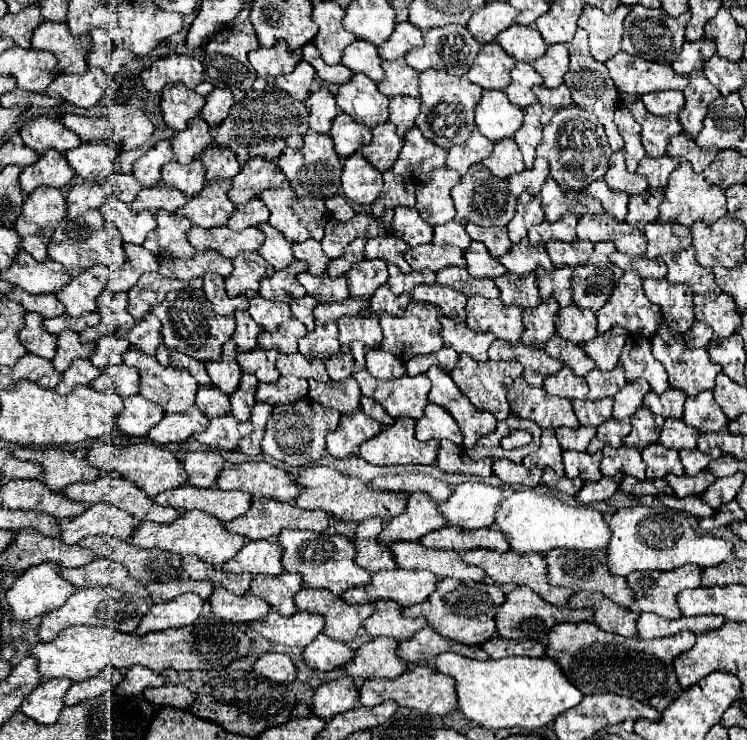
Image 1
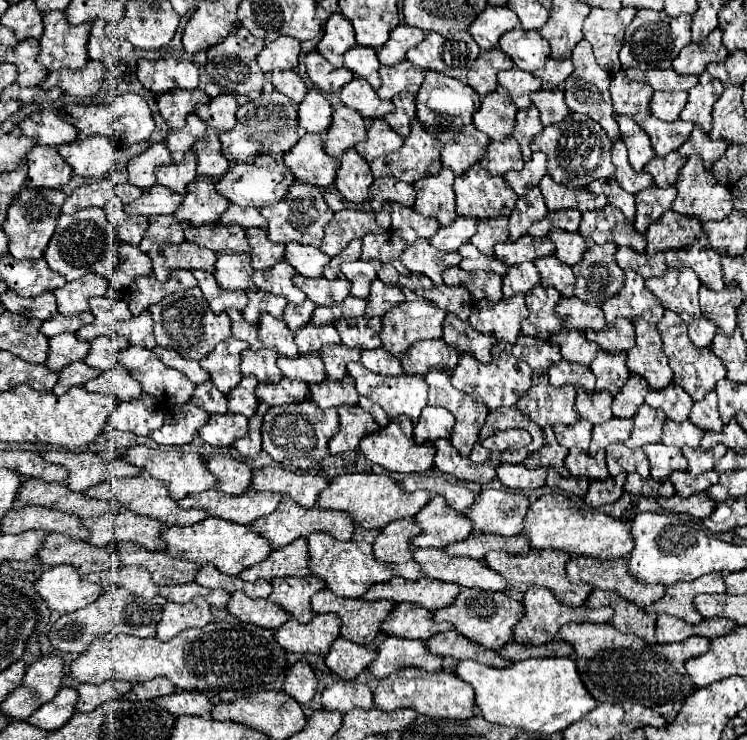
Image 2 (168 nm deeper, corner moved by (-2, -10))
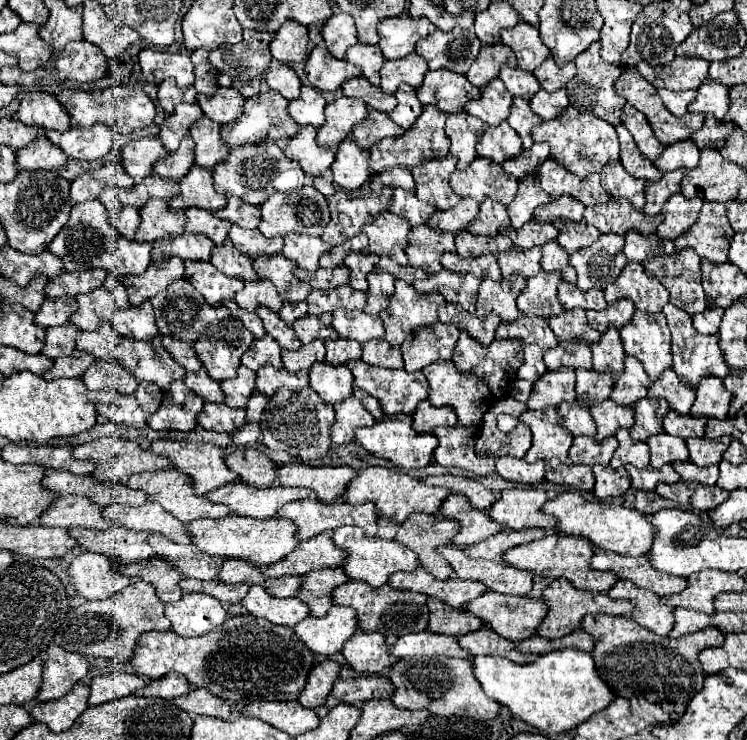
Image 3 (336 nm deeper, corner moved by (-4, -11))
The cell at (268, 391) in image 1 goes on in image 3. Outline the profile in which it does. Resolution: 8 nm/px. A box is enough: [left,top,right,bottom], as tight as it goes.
[257,366,309,398]

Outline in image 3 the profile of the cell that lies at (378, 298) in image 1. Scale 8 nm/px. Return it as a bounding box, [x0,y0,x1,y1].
[363,272,395,314]

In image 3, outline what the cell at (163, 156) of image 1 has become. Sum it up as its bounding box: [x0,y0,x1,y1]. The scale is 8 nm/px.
[121,138,167,180]

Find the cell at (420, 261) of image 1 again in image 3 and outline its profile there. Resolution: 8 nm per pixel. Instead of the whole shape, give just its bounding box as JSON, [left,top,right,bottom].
[405,226,455,276]

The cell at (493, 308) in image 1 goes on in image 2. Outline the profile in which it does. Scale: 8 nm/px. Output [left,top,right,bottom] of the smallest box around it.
[469,295,527,343]

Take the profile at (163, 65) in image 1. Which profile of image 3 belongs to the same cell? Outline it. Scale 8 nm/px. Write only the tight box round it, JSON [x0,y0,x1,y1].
[139,48,193,90]

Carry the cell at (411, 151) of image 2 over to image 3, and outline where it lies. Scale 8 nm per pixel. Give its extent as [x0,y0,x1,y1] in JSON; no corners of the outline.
[369,106,449,172]

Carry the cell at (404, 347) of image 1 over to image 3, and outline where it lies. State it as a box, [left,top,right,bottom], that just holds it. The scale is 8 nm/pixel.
[379,280,439,348]

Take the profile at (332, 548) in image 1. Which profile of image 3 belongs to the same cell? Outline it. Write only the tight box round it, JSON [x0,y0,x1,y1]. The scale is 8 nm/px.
[333,526,419,588]

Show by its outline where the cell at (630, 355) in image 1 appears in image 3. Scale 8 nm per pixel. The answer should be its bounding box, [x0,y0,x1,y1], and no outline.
[621,310,671,380]

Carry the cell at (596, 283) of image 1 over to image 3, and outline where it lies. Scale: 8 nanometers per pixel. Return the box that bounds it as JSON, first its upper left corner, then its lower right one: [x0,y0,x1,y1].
[571,234,627,292]

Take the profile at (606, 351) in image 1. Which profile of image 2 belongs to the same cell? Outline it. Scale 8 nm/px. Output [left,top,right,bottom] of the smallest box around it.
[585,319,635,351]

